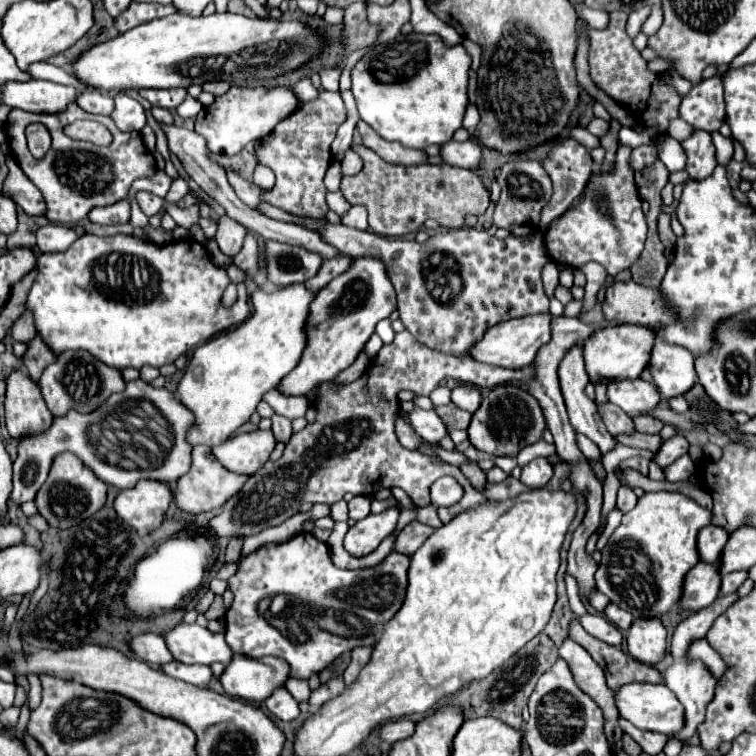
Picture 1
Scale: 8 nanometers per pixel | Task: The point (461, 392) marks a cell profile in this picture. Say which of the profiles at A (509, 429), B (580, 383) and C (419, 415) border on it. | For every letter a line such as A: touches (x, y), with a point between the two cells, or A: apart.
A: touches (478, 406)
B: apart
C: apart

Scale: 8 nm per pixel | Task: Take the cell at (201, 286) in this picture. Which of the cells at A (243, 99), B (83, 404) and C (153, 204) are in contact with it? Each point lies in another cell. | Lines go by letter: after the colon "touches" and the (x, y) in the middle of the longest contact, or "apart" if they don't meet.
A: apart
B: touches (91, 354)
C: apart

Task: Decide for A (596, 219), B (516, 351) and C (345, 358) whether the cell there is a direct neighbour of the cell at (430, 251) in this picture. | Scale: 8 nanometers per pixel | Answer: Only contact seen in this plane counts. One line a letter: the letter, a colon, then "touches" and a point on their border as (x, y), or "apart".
A: touches (545, 247)
B: touches (503, 320)
C: touches (385, 272)

